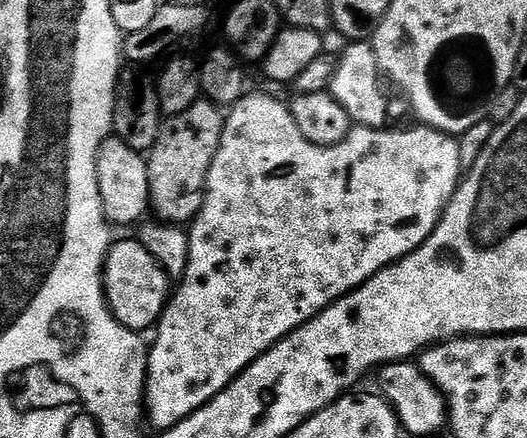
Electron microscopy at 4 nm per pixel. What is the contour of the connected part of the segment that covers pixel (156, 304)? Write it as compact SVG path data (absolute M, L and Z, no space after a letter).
M134 237L124 242L112 241L103 266L103 291L107 293L107 307L125 328L144 332L156 325L173 293L172 279L168 278L165 268Z

